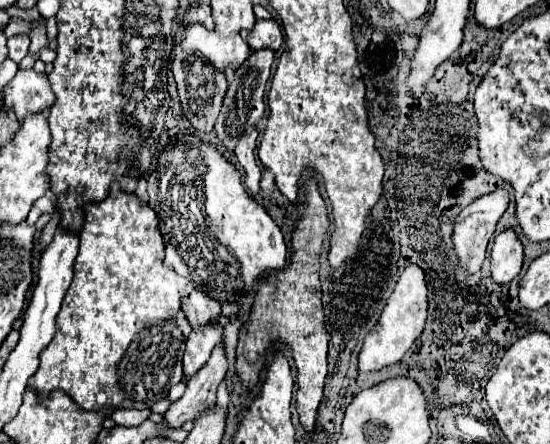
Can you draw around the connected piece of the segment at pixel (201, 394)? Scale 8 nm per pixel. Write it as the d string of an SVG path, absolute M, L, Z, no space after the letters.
M219 344L213 350L209 362L195 374L195 378L191 376L187 380L187 392L183 394L183 398L171 404L165 414L165 420L169 420L173 428L177 428L183 426L187 420L195 420L199 412L205 412L211 404L215 404L217 386L225 378L225 372L227 360L223 354L223 344Z

